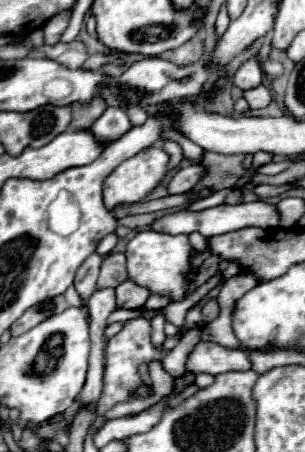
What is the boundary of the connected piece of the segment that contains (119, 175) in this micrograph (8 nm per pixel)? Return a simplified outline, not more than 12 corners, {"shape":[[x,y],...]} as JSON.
{"shape":[[159,146],[119,164],[103,182],[103,202],[145,200],[167,176]]}

